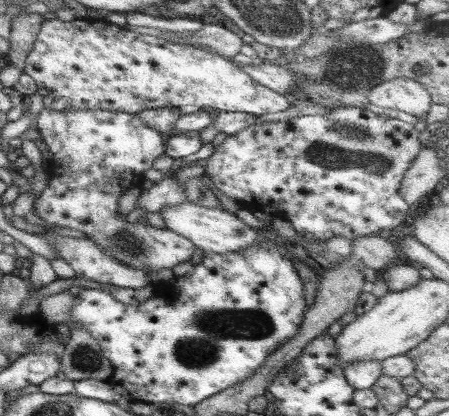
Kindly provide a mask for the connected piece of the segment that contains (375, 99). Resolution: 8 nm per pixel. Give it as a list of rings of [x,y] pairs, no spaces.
[[[399,77],[374,86],[370,90],[368,103],[379,108],[405,112],[419,120],[427,115],[432,100],[417,81]]]

